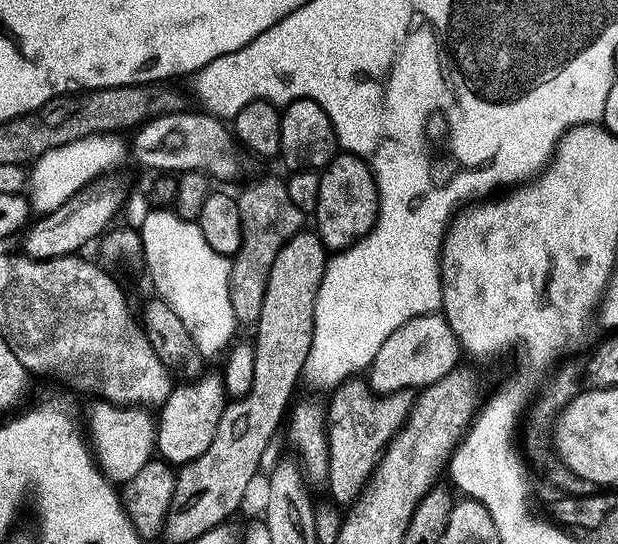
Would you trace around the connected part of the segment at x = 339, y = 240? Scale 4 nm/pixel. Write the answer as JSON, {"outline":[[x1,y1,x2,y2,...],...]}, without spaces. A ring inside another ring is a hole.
{"outline":[[340,151,319,172,319,181,321,190,317,190,313,228,318,232,324,248,332,253,341,252,369,235,375,226,375,219,379,217,379,191,375,185,375,175,361,156]]}

